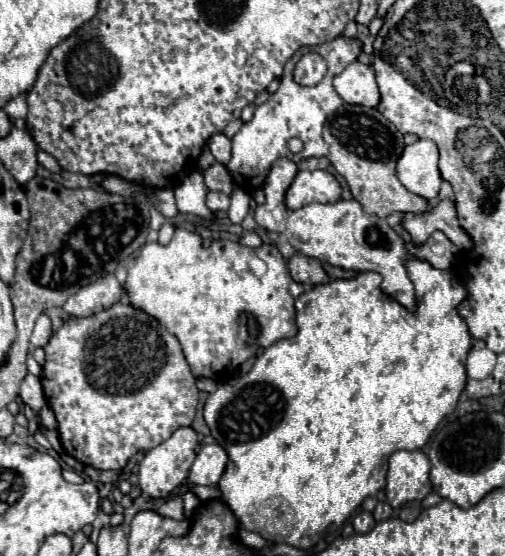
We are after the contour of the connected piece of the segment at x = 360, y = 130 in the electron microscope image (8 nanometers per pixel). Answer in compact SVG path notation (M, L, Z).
M344 104L328 118L328 124L324 126L324 140L330 146L328 158L332 166L346 178L352 196L364 206L368 214L386 218L392 212L424 214L430 208L430 202L426 198L408 192L400 184L396 176L396 162L404 150L404 136L376 108Z

